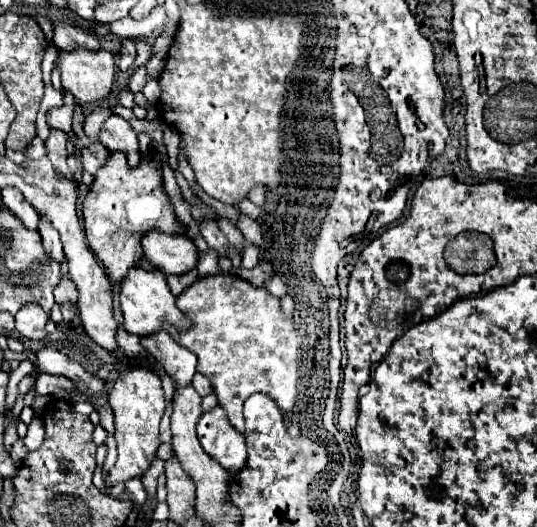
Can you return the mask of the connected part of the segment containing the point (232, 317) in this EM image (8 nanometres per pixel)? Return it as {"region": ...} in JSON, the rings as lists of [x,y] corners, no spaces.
{"region":[[[230,274],[200,280],[200,290],[188,288],[178,296],[176,304],[182,314],[194,322],[194,328],[184,334],[176,334],[172,328],[172,338],[198,356],[196,370],[210,380],[230,424],[238,432],[244,432],[242,406],[246,398],[254,392],[266,392],[276,402],[276,364],[288,366],[286,376],[302,364],[298,342],[304,340],[298,334],[296,322],[290,316],[284,318],[280,298]]]}

